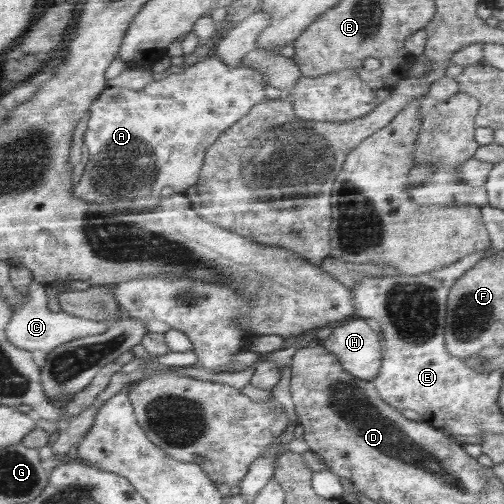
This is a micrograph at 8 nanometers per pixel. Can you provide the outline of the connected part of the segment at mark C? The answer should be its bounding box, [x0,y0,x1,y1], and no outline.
[6,280,110,353]

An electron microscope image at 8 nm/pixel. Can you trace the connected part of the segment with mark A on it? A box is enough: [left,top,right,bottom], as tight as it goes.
[74,57,269,212]

